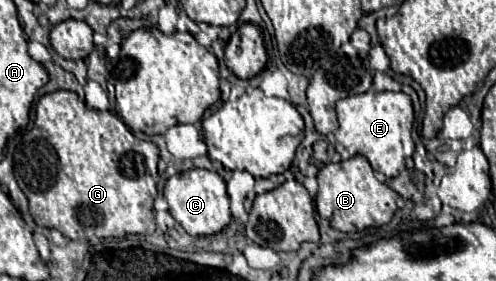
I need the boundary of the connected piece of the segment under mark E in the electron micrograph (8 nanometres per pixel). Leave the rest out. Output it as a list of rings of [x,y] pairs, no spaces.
[[[404,92],[354,94],[336,102],[336,114],[340,128],[334,134],[334,148],[342,156],[342,160],[362,154],[368,158],[372,168],[386,178],[394,178],[406,168],[406,159],[412,157],[415,151],[411,136],[414,110],[408,94]]]

